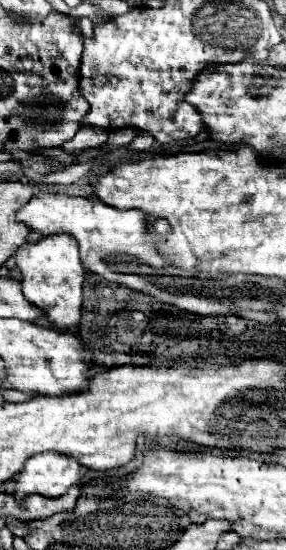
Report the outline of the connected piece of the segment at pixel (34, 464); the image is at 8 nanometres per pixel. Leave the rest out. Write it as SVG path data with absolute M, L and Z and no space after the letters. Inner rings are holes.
M43 452L35 454L25 462L25 468L17 476L17 492L41 494L47 498L63 496L79 478L81 464L67 454Z

